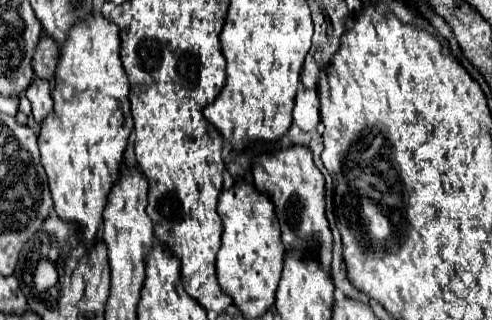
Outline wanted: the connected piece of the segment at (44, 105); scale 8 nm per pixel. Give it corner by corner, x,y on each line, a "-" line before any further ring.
36,78
32,86
26,90
26,98
32,102
32,116
40,124
54,110
54,100
50,94
50,84
46,80

